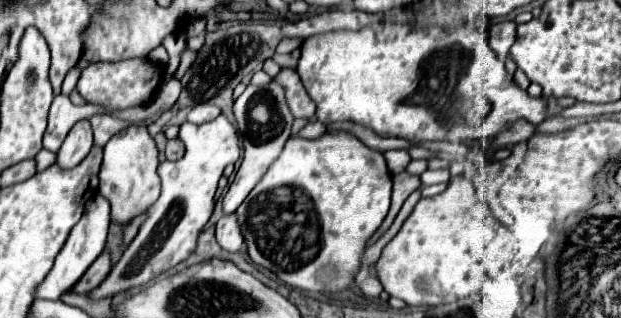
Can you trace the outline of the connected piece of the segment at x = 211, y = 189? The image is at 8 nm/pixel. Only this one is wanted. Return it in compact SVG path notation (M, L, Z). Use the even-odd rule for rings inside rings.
M221 114L207 124L181 124L179 140L185 144L185 156L177 162L159 164L161 196L145 210L145 220L127 246L121 260L113 266L113 272L105 278L101 288L93 290L93 296L105 298L121 290L149 282L165 270L183 262L197 246L201 228L209 222L215 206L217 182L223 176L225 166L235 164L243 154L243 144L237 128Z

